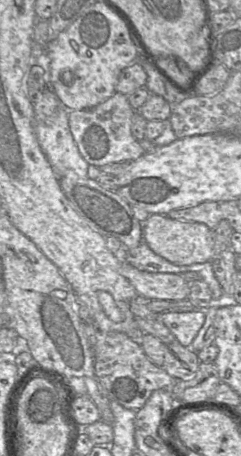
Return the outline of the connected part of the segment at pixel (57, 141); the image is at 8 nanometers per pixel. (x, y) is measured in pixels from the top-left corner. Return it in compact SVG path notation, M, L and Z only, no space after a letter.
M46 87L41 97L33 104L34 131L38 143L58 178L68 172L75 172L79 177L88 177L90 164L82 157L69 127L69 110L55 92Z

